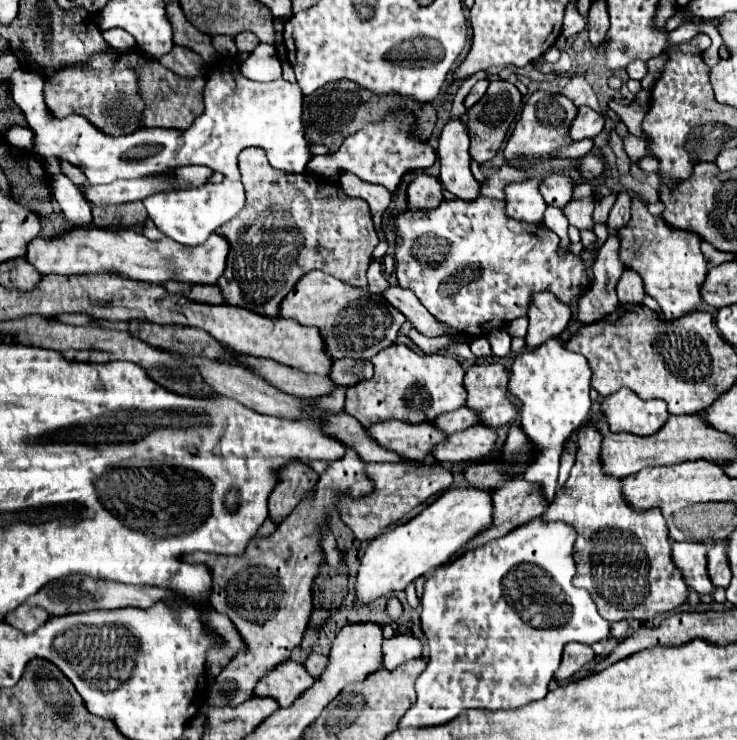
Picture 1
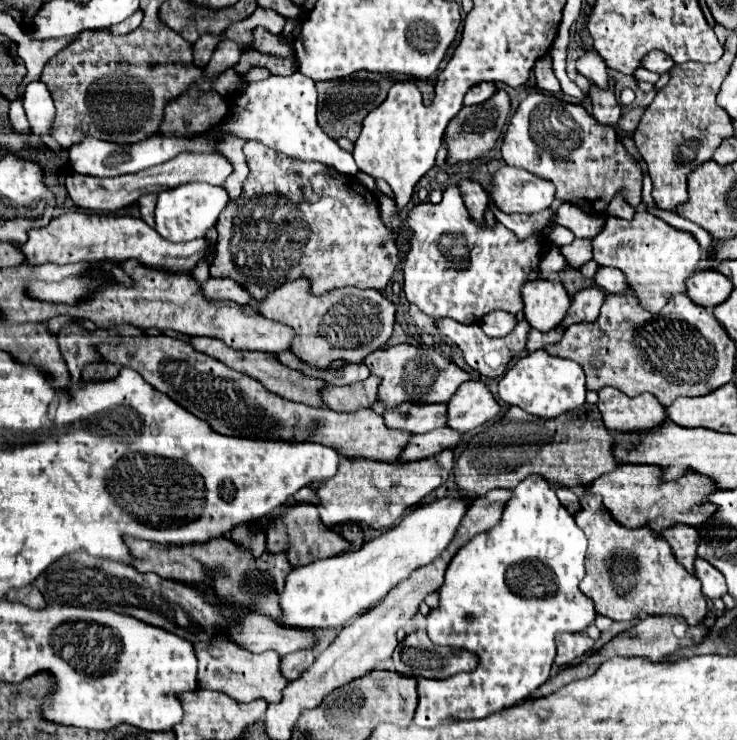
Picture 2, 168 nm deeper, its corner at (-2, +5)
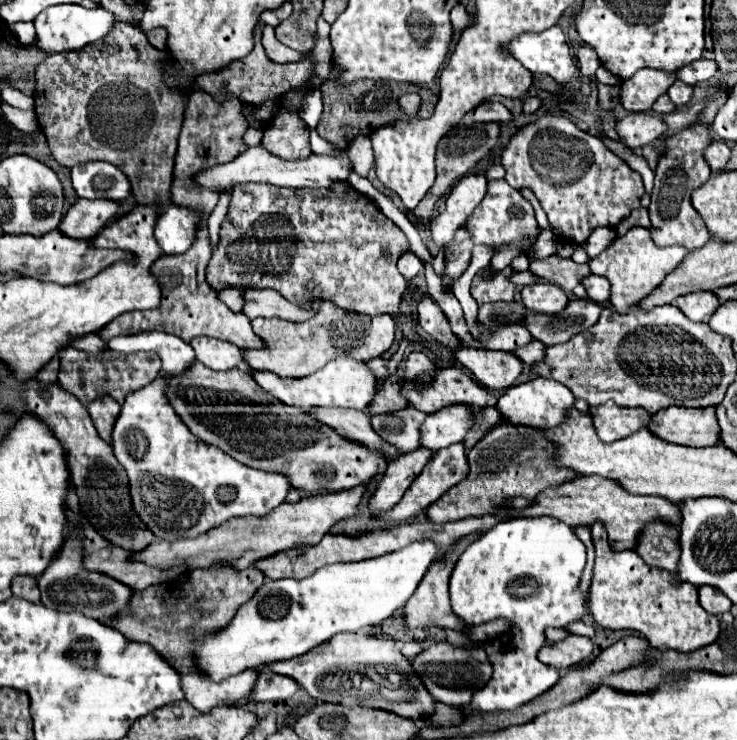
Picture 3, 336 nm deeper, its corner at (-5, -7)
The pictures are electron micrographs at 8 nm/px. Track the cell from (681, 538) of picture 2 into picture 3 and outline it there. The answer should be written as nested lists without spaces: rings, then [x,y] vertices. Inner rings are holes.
[[[654,522],[646,526],[642,532],[636,552],[648,566],[670,570],[678,574],[680,560],[680,544],[678,544],[678,528],[662,522]]]

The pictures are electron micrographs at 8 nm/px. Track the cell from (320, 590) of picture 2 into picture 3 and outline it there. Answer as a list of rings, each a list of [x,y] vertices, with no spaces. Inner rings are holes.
[[[418,540],[386,556],[324,566],[304,580],[266,580],[222,632],[206,634],[196,642],[198,666],[210,680],[218,682],[248,668],[262,672],[268,662],[306,654],[338,632],[378,626],[408,602],[436,554],[438,548],[432,540]]]

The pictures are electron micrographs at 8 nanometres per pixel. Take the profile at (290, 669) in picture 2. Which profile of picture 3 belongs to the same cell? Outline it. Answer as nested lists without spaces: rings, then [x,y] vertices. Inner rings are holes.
[[[270,670],[262,672],[254,692],[250,694],[250,702],[282,702],[294,696],[298,690],[298,682],[290,680],[290,676],[278,676]]]

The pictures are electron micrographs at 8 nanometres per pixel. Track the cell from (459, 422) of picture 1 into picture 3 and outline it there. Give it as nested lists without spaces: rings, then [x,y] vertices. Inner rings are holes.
[[[406,406],[396,412],[374,416],[370,424],[378,436],[382,436],[382,440],[406,454],[420,448],[420,426],[426,416],[428,414],[418,412],[414,406]]]

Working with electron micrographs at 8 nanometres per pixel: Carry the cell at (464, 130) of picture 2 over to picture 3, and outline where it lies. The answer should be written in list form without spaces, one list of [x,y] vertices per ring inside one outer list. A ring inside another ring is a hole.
[[[488,122],[488,124],[472,124],[472,126],[466,126],[466,124],[458,124],[446,138],[440,140],[438,144],[438,152],[436,152],[436,170],[438,170],[438,176],[436,176],[436,182],[434,186],[428,190],[428,194],[420,200],[418,208],[412,210],[412,214],[416,218],[432,218],[432,210],[434,210],[434,202],[446,194],[462,176],[466,176],[466,172],[470,168],[474,168],[484,156],[490,154],[490,150],[496,146],[500,138],[500,124],[494,124],[494,122]]]

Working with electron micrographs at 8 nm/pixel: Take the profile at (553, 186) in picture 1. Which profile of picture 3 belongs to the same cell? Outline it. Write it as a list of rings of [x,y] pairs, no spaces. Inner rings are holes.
[[[506,180],[488,182],[488,192],[486,192],[484,200],[476,206],[476,210],[470,214],[470,218],[466,220],[466,228],[472,232],[472,240],[476,244],[486,244],[494,250],[500,248],[502,244],[518,242],[522,238],[528,238],[526,248],[524,248],[524,250],[528,250],[538,234],[538,230],[536,230],[538,222],[536,222],[536,212],[532,208],[532,204],[518,190],[514,190]]]

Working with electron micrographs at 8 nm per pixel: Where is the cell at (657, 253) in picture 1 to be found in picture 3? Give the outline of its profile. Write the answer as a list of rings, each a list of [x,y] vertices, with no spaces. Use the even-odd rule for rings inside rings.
[[[630,228],[628,234],[618,236],[600,256],[592,258],[588,262],[590,270],[594,274],[606,276],[612,284],[612,296],[610,302],[618,312],[632,312],[638,308],[640,300],[646,298],[662,280],[682,264],[682,260],[688,256],[688,250],[682,246],[670,246],[670,248],[660,248],[654,244],[650,230],[648,228]]]

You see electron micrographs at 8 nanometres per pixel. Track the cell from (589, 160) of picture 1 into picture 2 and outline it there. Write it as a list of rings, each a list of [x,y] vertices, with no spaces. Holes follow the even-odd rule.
[[[533,92],[509,120],[503,138],[503,160],[543,180],[553,182],[555,198],[577,204],[583,210],[605,212],[609,202],[621,194],[631,206],[641,204],[643,172],[639,162],[615,140],[611,126],[599,124],[581,104],[569,104],[553,94]]]

